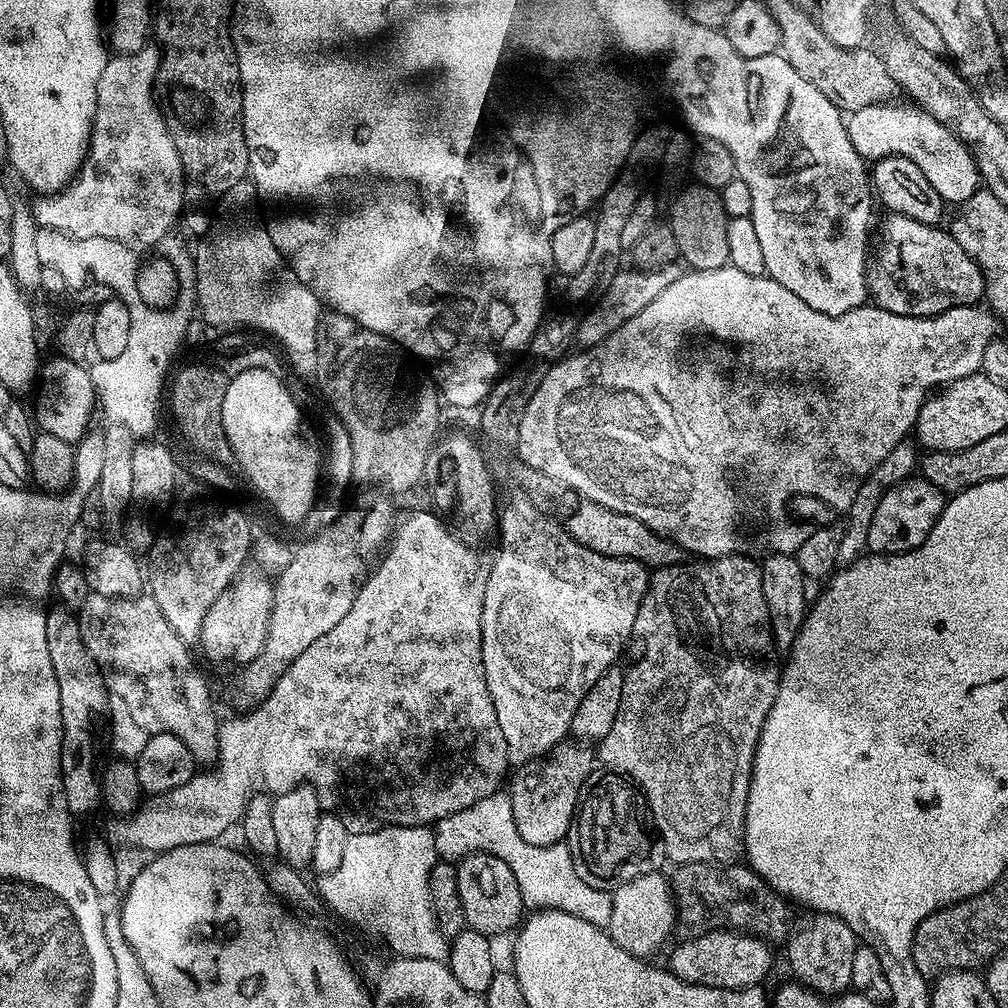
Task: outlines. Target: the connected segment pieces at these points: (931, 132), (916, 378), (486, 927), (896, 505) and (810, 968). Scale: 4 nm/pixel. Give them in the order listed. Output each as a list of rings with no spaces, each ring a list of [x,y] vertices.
[[[912,102],[896,103],[871,104],[862,106],[862,110],[854,110],[846,120],[850,146],[854,146],[866,162],[875,162],[887,156],[910,158],[910,162],[924,169],[930,186],[938,191],[945,203],[956,206],[970,198],[982,183],[969,149],[957,140],[947,126],[939,124],[921,107]]]
[[[731,266],[715,268],[714,270],[688,270],[685,271],[682,278],[678,278],[678,282],[670,282],[670,286],[666,286],[666,290],[662,290],[662,294],[658,294],[658,298],[654,298],[654,302],[650,302],[650,306],[645,306],[638,314],[634,314],[634,318],[630,318],[630,322],[626,322],[618,331],[610,334],[610,338],[606,338],[606,342],[602,342],[593,348],[573,351],[571,354],[557,360],[555,364],[545,371],[544,376],[540,379],[540,385],[534,390],[532,397],[528,399],[528,405],[522,414],[522,422],[518,426],[518,438],[514,445],[514,451],[520,455],[517,456],[519,463],[530,466],[542,474],[550,474],[550,478],[558,478],[558,482],[562,482],[567,488],[573,488],[585,500],[593,500],[610,510],[618,510],[622,514],[630,514],[630,518],[638,518],[650,530],[657,532],[658,535],[662,535],[666,539],[672,540],[685,553],[690,554],[690,552],[693,552],[696,555],[693,557],[715,558],[717,556],[734,556],[737,554],[757,554],[756,552],[761,551],[760,553],[763,553],[765,550],[769,553],[794,554],[798,550],[798,546],[802,546],[802,542],[808,537],[809,529],[807,527],[803,528],[800,524],[795,524],[792,520],[788,520],[787,514],[784,513],[784,503],[791,496],[813,496],[814,499],[821,500],[822,503],[829,504],[832,508],[847,510],[854,498],[854,494],[858,494],[858,486],[862,486],[862,482],[868,477],[870,470],[874,470],[874,466],[881,464],[886,458],[886,454],[890,454],[890,450],[896,444],[905,441],[907,436],[904,435],[907,432],[909,435],[915,429],[920,408],[924,405],[929,393],[945,384],[952,383],[953,380],[973,376],[976,372],[981,371],[982,354],[986,352],[986,346],[991,344],[997,335],[996,323],[998,323],[997,317],[991,311],[981,308],[980,306],[965,306],[939,312],[937,316],[903,316],[902,314],[890,314],[890,310],[882,310],[875,306],[865,306],[850,310],[846,314],[831,316],[830,314],[818,314],[818,310],[813,310],[811,306],[806,306],[806,302],[802,302],[802,298],[797,298],[791,290],[786,290],[786,286],[782,286],[777,280],[773,280],[767,274],[755,276],[754,274],[746,274],[742,270]]]
[[[473,852],[456,864],[456,881],[467,927],[481,932],[483,936],[497,938],[503,932],[511,933],[521,923],[526,912],[522,894],[518,890],[518,882],[514,882],[514,870],[510,870],[502,858],[494,858],[485,852]]]
[[[909,478],[888,488],[882,494],[882,502],[878,502],[878,510],[874,510],[867,551],[872,554],[891,554],[909,552],[910,549],[918,547],[938,522],[945,503],[945,493],[923,478]]]
[[[825,912],[803,913],[794,920],[794,927],[788,933],[786,947],[788,947],[788,964],[799,983],[819,992],[821,996],[829,998],[839,996],[852,988],[852,970],[854,967],[854,954],[858,941],[854,930],[842,922],[834,914]]]

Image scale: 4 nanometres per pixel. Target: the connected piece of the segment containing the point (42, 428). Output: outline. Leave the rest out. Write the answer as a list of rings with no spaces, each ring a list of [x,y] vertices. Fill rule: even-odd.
[[[59,354],[53,357],[53,360],[43,361],[38,373],[34,420],[40,432],[54,434],[54,438],[62,438],[62,442],[75,446],[90,430],[88,419],[92,416],[92,406],[94,410],[94,401],[98,395],[92,385],[92,373],[81,361],[68,360]]]

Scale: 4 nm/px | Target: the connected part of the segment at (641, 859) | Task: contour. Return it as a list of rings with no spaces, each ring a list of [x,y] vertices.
[[[593,770],[584,777],[566,843],[570,858],[574,858],[578,878],[595,888],[613,890],[642,874],[661,871],[665,867],[663,864],[666,864],[664,844],[654,835],[654,825],[640,789],[628,777],[611,770]]]

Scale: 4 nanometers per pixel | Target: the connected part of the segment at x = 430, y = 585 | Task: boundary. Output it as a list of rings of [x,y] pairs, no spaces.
[[[427,511],[416,512],[404,521],[399,521],[386,551],[360,585],[354,598],[354,606],[350,606],[350,611],[342,617],[342,622],[338,622],[334,630],[322,634],[322,638],[310,642],[310,646],[306,646],[306,650],[302,650],[302,654],[298,654],[298,658],[290,662],[286,674],[278,678],[274,690],[270,690],[270,694],[261,704],[255,705],[247,714],[236,714],[240,716],[234,717],[233,720],[224,720],[220,724],[214,767],[211,770],[197,771],[190,778],[190,782],[174,790],[166,790],[157,796],[149,795],[131,816],[115,821],[116,825],[112,828],[113,837],[111,836],[113,841],[121,840],[132,848],[141,848],[142,851],[148,852],[147,854],[159,854],[182,846],[219,841],[224,838],[220,836],[226,835],[232,827],[235,829],[241,823],[247,802],[254,795],[252,776],[260,776],[261,782],[264,783],[263,791],[273,797],[281,796],[291,788],[308,784],[315,790],[321,809],[325,813],[342,818],[350,834],[398,826],[432,826],[436,821],[450,814],[458,814],[458,810],[466,810],[466,806],[474,806],[474,802],[482,802],[482,798],[501,791],[510,772],[506,738],[502,738],[502,726],[498,726],[498,714],[494,714],[494,702],[490,702],[486,670],[482,666],[482,606],[490,564],[472,549],[475,547],[471,543],[461,540],[435,511]]]

